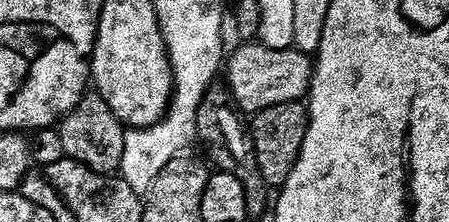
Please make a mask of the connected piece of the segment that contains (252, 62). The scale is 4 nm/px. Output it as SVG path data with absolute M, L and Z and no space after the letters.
M241 42L238 45L224 61L223 80L234 105L242 113L252 114L276 104L292 104L308 93L313 77L313 60L306 53L295 47L275 50L259 42Z

